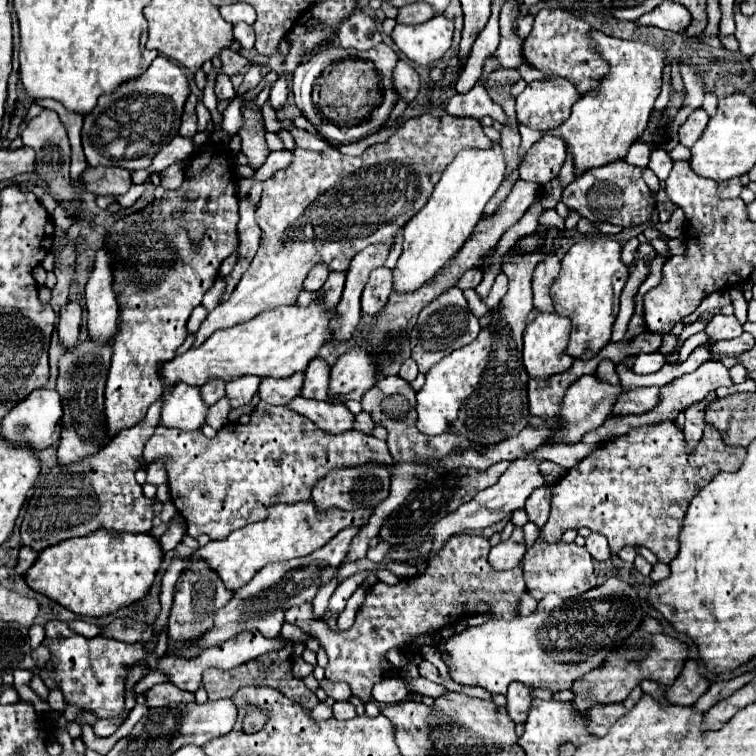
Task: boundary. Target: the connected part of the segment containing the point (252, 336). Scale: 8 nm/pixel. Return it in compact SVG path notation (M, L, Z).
M315 300L307 308L293 304L263 312L249 322L217 330L201 346L193 346L185 354L177 354L173 360L163 362L159 368L161 380L165 386L185 382L189 386L201 388L213 378L229 382L247 374L259 378L287 378L295 372L303 372L307 364L317 356L319 348L331 338L329 322L333 316L335 312L327 312L321 300Z

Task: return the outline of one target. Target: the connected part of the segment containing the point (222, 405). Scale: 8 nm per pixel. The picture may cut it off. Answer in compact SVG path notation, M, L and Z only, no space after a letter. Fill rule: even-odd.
M221 398L217 404L213 404L207 410L205 424L209 424L215 430L219 430L223 424L227 424L227 414L229 414L229 400L227 398Z

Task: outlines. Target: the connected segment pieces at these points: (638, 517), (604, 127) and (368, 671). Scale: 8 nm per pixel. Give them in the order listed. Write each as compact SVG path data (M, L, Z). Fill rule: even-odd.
M675 422L637 428L637 432L621 436L617 444L593 452L579 468L569 470L561 482L553 484L551 516L539 536L557 542L565 530L587 526L591 532L607 536L613 554L623 546L645 546L659 562L669 564L679 552L677 536L691 500L719 472L737 472L743 460L745 450L727 446L711 424L693 454L685 454L685 438Z
M591 30L590 38L597 44L599 54L609 62L611 72L605 80L601 80L601 88L597 90L597 94L581 96L581 100L575 102L569 120L561 128L549 131L549 134L559 136L565 142L573 158L575 176L627 156L631 144L647 128L655 98L661 92L661 74L665 66L663 48L657 48L653 44L617 40L596 30Z
M451 536L449 542L431 558L425 572L413 578L401 578L395 586L377 582L369 588L363 606L357 610L357 618L349 630L333 632L327 628L325 620L313 618L311 604L299 604L285 612L285 622L299 626L309 636L317 638L329 656L325 668L325 678L331 682L343 680L351 686L351 692L363 702L371 700L371 688L383 678L381 662L385 662L385 652L389 648L411 646L421 634L429 630L439 630L451 624L463 610L473 614L489 614L491 618L517 616L515 604L525 592L523 570L515 568L509 572L497 572L489 566L487 554L491 546L483 536ZM447 604L453 604L447 608Z

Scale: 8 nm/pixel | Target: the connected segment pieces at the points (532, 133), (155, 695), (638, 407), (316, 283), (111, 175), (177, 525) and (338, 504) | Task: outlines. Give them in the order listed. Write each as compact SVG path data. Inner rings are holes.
M518 124L518 130L521 136L518 153L521 156L525 156L529 148L544 135L544 132L533 130L523 124Z
M169 682L153 686L145 694L145 698L147 698L149 708L165 708L169 702L193 702L195 700L195 696L191 692L183 692Z
M657 386L651 388L635 388L621 396L613 406L613 416L629 416L629 414L645 414L649 408L657 406Z
M315 266L309 272L309 276L307 276L305 284L303 284L303 290L307 290L307 292L319 292L323 288L325 280L327 280L327 274L329 274L329 270L325 266Z
M89 166L81 174L81 184L87 192L97 196L123 196L131 188L131 172L117 166Z
M177 516L177 518L171 522L169 530L159 538L161 550L163 550L163 552L173 550L173 548L183 540L183 534L185 534L185 522L183 522L181 516Z
M365 464L361 468L343 468L341 472L333 472L333 476L325 476L321 484L313 488L313 502L317 512L325 512L331 508L339 510L355 510L355 508L375 508L389 496L391 486L391 470L381 468L381 464Z

